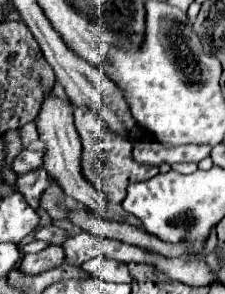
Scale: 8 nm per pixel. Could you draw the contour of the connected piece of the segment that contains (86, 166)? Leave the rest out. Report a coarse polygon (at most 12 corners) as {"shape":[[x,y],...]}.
{"shape":[[90,107],[74,109],[80,169],[104,197],[124,197],[158,167],[132,159]]}

